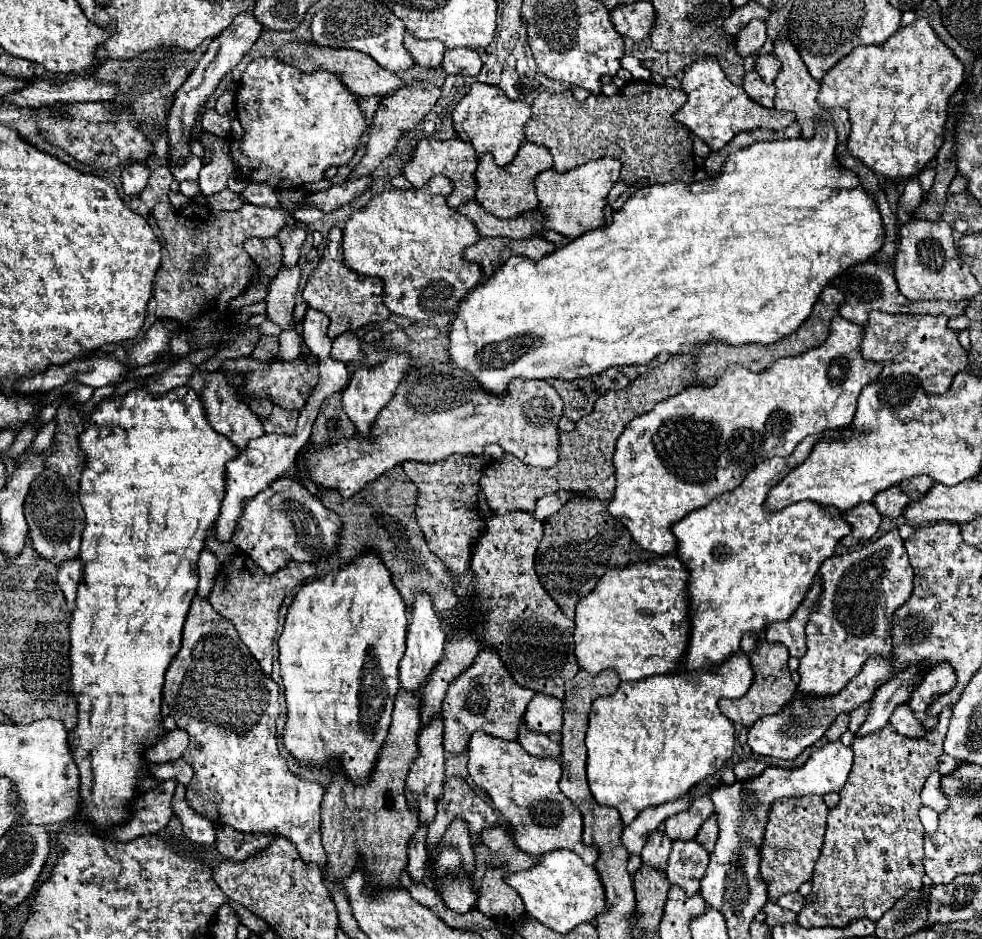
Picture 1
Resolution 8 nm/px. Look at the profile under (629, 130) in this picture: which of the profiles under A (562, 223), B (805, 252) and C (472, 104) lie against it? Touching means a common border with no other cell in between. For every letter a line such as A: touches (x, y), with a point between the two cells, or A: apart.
A: touches (592, 160)
B: touches (670, 182)
C: touches (527, 121)

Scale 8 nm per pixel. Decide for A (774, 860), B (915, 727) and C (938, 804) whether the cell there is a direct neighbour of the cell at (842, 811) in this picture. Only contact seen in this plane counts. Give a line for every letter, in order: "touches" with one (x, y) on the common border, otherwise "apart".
A: touches (821, 845)
B: touches (907, 736)
C: touches (924, 784)

